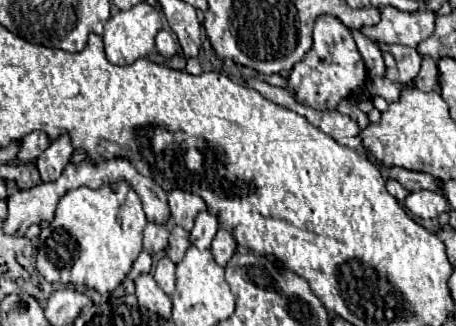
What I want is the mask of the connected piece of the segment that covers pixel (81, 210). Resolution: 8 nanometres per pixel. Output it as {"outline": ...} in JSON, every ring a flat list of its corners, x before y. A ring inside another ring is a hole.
{"outline":[[125,182,99,190,69,190,59,200,47,232,39,236,35,266,49,284,81,284,99,294,109,294,127,278,139,256,145,226,147,218,141,200]]}

